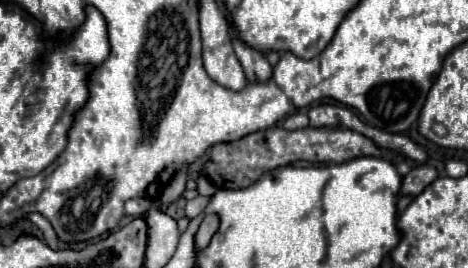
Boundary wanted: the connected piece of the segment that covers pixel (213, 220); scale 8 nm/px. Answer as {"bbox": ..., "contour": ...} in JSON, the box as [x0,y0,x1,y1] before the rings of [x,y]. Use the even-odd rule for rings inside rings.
{"bbox":[195,214,219,250],"contour":[[[207,214],[199,226],[199,232],[195,236],[195,242],[197,242],[197,250],[201,248],[207,248],[209,240],[213,238],[213,234],[219,230],[219,216],[217,214]]]}

